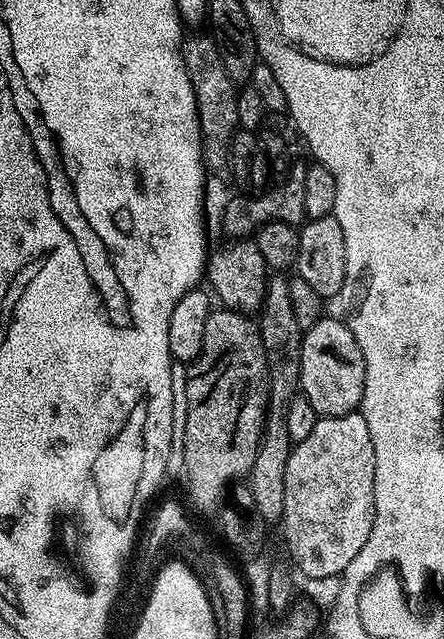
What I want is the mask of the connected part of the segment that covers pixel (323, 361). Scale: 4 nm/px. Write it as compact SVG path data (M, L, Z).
M324 317L304 330L299 350L299 391L321 417L360 410L365 393L365 357L361 357L361 345L342 318Z

